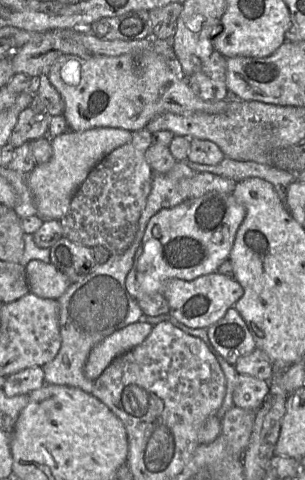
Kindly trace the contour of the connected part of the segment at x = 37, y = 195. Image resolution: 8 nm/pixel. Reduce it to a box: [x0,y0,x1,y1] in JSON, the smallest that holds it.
[26,127,132,220]

